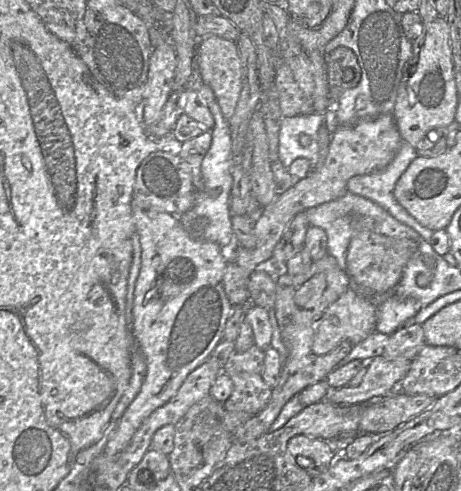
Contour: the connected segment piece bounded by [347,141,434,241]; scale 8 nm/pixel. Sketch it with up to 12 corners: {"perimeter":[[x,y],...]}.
{"perimeter":[[403,141],[383,169],[349,179],[347,190],[380,205],[426,241],[421,225],[394,197],[418,157]]}

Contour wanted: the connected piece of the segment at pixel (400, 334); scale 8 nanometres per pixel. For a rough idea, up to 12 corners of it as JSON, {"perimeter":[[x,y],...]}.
{"perimeter":[[421,324],[389,336],[382,356],[413,360],[426,345]]}

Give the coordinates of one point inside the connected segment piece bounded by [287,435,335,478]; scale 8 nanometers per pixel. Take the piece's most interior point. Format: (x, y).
(318, 450)

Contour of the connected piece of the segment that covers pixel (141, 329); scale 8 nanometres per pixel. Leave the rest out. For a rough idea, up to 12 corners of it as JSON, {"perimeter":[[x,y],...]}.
{"perimeter":[[132,205],[130,330],[147,372],[102,454],[210,357],[235,309],[228,249]]}

